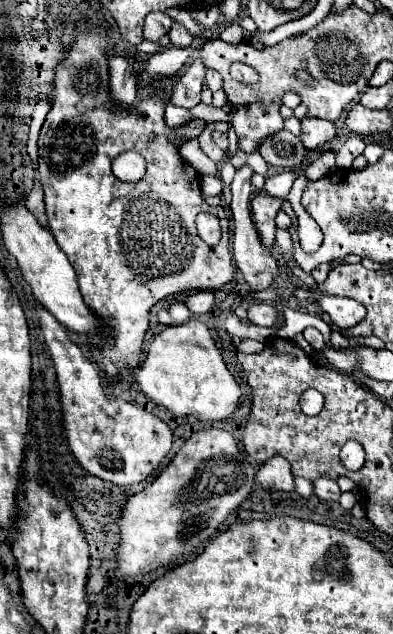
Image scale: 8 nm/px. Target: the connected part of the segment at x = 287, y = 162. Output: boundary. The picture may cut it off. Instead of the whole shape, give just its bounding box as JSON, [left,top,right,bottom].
[259,130,309,172]

